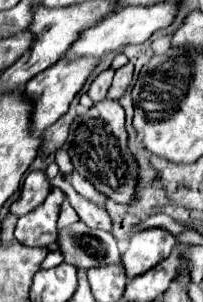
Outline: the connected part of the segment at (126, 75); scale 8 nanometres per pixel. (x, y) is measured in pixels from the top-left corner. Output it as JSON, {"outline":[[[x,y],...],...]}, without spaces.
{"outline":[[[125,64],[123,68],[119,68],[119,70],[115,72],[115,78],[113,78],[113,84],[111,84],[111,88],[109,88],[107,98],[111,98],[111,100],[121,100],[123,94],[127,92],[131,80],[133,80],[133,64]]]}

